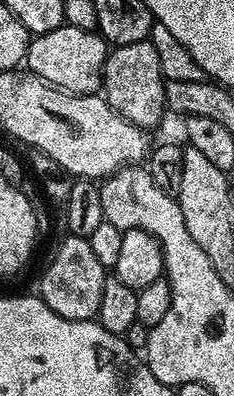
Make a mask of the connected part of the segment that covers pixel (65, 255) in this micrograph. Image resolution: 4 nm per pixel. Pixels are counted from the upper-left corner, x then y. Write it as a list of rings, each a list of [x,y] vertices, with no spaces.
[[[67,234],[65,238],[55,249],[50,264],[42,271],[40,298],[46,302],[48,309],[60,313],[60,317],[65,319],[94,319],[100,309],[100,296],[104,293],[108,268],[100,265],[89,239],[71,234]]]

